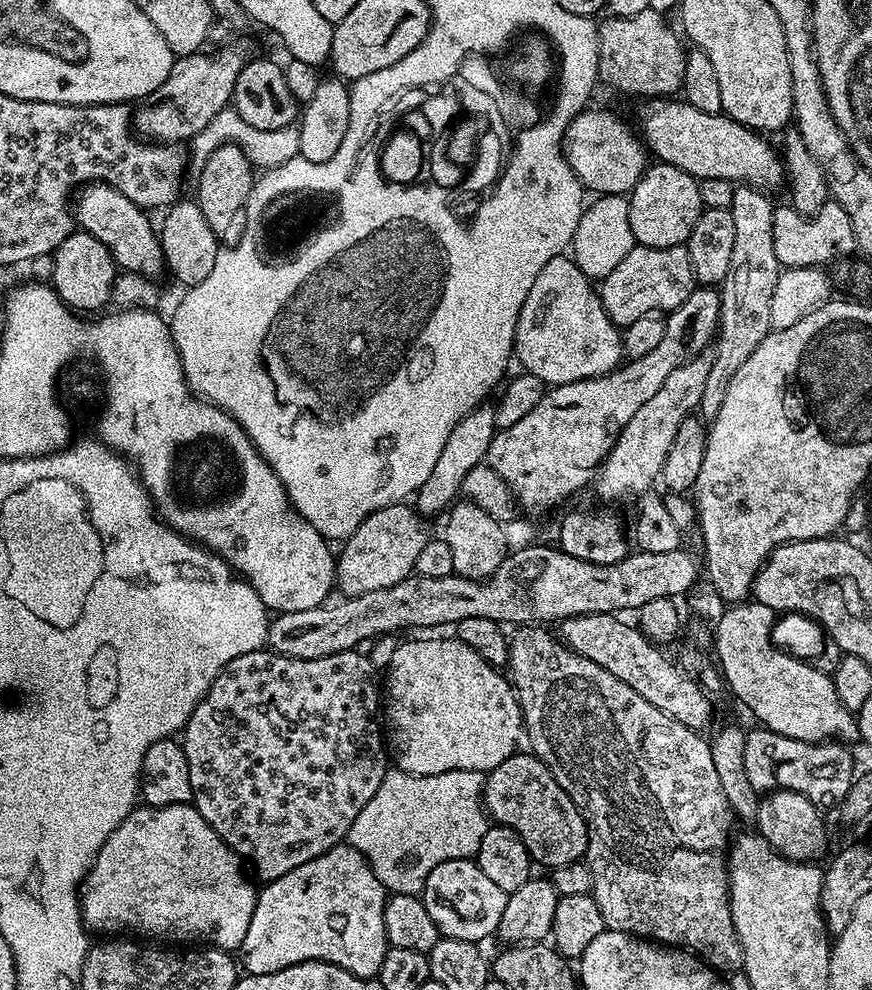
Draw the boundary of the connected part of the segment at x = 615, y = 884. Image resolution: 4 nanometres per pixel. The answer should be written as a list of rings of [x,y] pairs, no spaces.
[[[524,626],[515,637],[511,637],[508,645],[507,671],[510,683],[516,689],[516,698],[520,702],[520,712],[524,715],[523,735],[531,755],[537,756],[554,774],[554,782],[570,794],[574,806],[582,814],[588,827],[588,848],[584,852],[584,860],[592,875],[592,891],[590,895],[598,902],[598,910],[602,910],[605,929],[614,932],[628,932],[632,936],[642,936],[665,946],[675,946],[687,950],[700,957],[710,968],[721,974],[741,971],[744,966],[742,946],[736,941],[736,931],[732,921],[732,911],[728,905],[728,865],[726,849],[730,844],[728,831],[734,825],[732,809],[726,802],[726,794],[722,794],[722,785],[718,783],[718,773],[714,771],[712,746],[707,739],[703,740],[699,731],[682,726],[682,722],[674,722],[658,706],[650,706],[642,694],[630,690],[626,682],[618,682],[610,670],[602,670],[598,662],[590,662],[590,658],[582,658],[574,650],[570,650],[564,641],[552,636],[544,626]]]

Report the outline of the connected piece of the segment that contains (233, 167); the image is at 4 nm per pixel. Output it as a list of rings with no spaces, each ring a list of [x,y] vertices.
[[[219,144],[210,154],[210,158],[206,158],[206,162],[199,165],[198,172],[200,181],[197,182],[194,193],[196,205],[202,210],[210,230],[214,230],[221,245],[236,244],[242,238],[244,207],[254,183],[254,165],[236,144]]]

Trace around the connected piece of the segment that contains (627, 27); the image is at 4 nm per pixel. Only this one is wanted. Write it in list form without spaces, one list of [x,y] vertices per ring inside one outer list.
[[[650,6],[642,10],[642,14],[629,16],[609,15],[608,20],[600,20],[598,24],[598,80],[601,85],[609,84],[628,96],[644,96],[640,98],[672,98],[682,89],[682,80],[686,74],[686,58],[688,52],[684,48],[685,41],[681,33],[676,32],[664,21],[660,12]]]

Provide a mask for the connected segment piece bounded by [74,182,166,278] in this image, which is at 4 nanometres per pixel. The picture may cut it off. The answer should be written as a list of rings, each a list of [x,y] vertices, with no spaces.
[[[95,182],[79,189],[78,199],[74,204],[74,220],[83,231],[89,232],[110,250],[116,260],[117,269],[134,272],[141,276],[156,278],[165,271],[164,251],[154,224],[148,221],[149,213],[130,202],[126,194],[118,194],[109,184]]]

